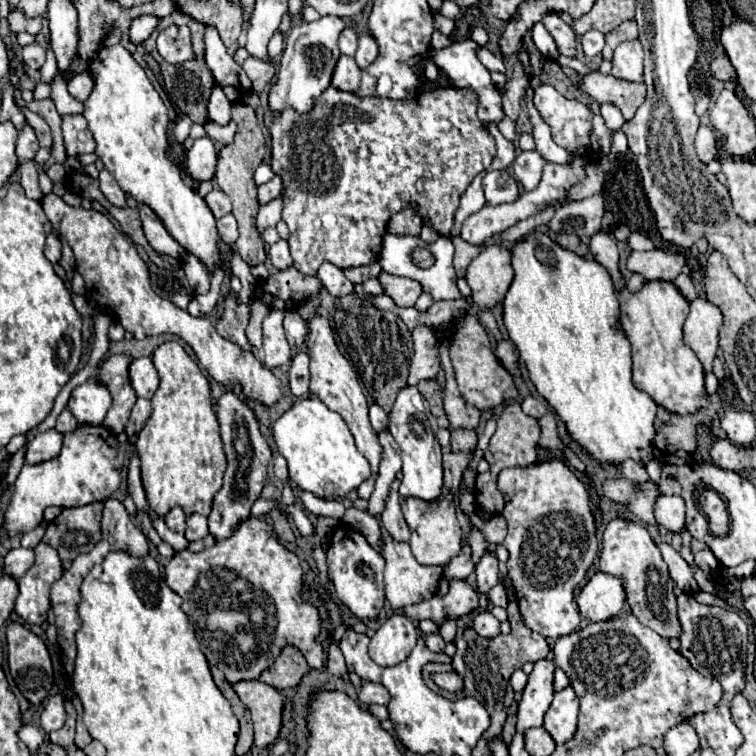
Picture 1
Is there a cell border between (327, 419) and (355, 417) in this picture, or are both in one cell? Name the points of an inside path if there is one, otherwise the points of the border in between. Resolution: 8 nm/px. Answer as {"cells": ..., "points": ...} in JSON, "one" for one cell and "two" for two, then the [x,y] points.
{"cells":"two","points":[[311,396],[319,397],[319,400],[327,408],[334,410],[345,419],[355,439],[357,448],[369,461],[371,476],[354,493]]}

